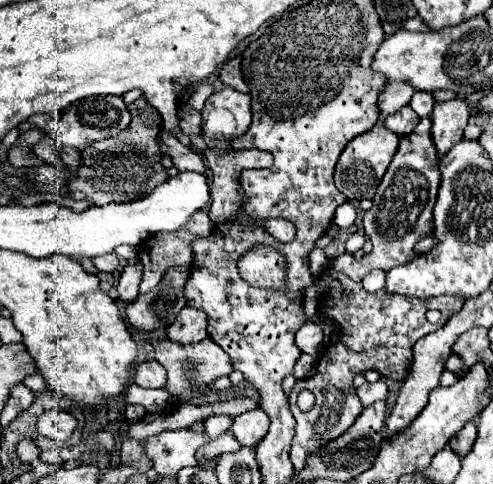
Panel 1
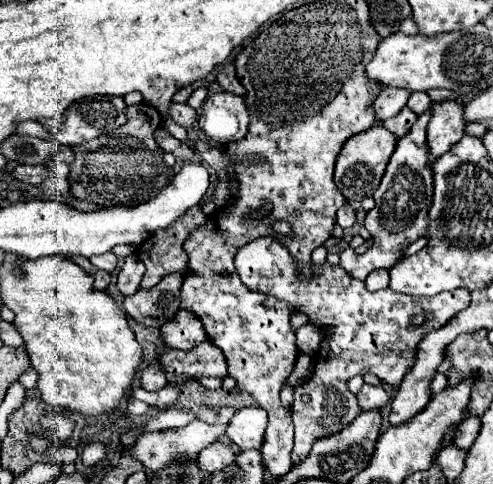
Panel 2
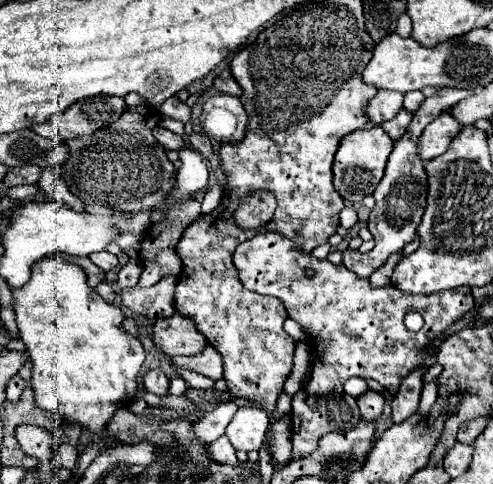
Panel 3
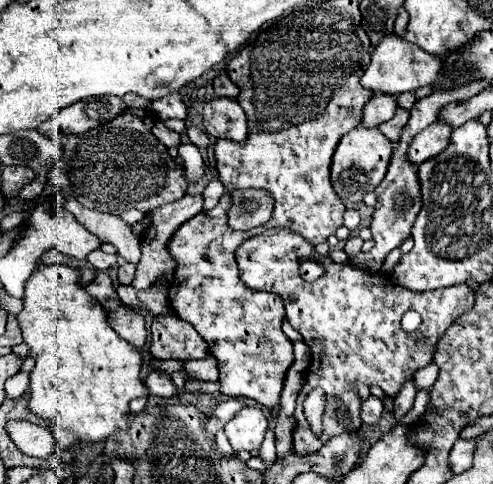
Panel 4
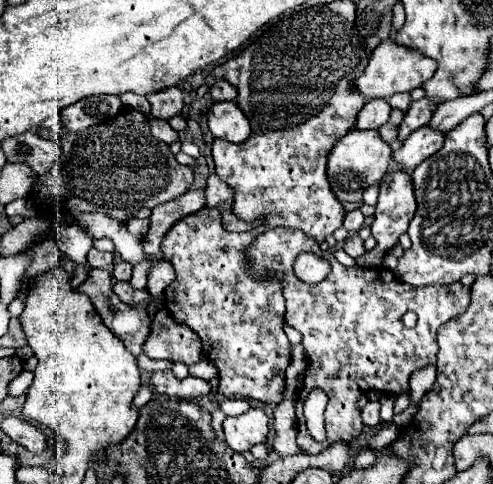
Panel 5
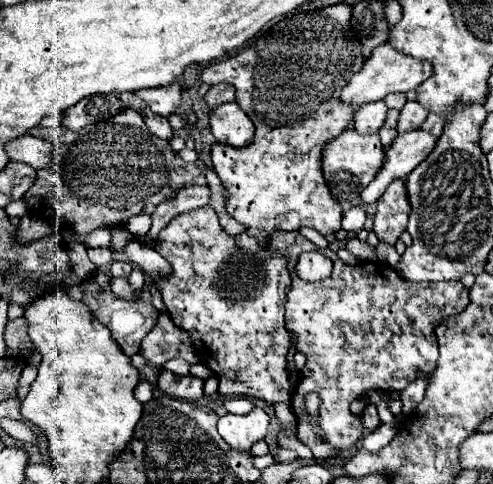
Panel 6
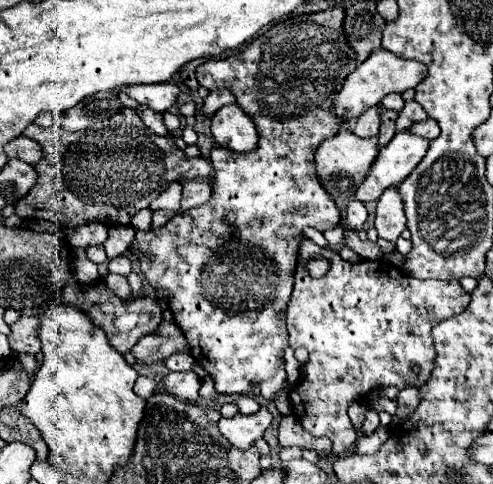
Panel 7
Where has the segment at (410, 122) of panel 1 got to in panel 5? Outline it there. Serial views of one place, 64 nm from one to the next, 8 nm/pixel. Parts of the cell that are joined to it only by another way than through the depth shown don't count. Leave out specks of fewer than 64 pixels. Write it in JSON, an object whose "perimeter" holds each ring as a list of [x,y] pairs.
{"perimeter":[[[392,110],[390,120],[388,120],[384,126],[378,128],[382,140],[386,140],[388,144],[394,144],[394,142],[398,140],[398,128],[400,128],[402,120],[404,120],[404,112],[400,112],[400,110]]]}

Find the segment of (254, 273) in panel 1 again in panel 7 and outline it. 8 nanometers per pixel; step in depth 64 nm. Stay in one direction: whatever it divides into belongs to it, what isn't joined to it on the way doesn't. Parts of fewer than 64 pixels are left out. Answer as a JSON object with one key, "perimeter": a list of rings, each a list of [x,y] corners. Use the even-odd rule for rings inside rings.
{"perimeter":[[[300,238],[294,278],[296,282],[286,310],[286,328],[290,334],[290,348],[306,348],[310,358],[304,366],[302,382],[290,390],[292,410],[306,432],[316,438],[330,438],[332,454],[342,454],[358,440],[358,432],[348,418],[348,406],[374,388],[396,386],[402,390],[408,386],[422,386],[430,378],[436,360],[436,348],[430,334],[432,328],[438,322],[464,312],[470,302],[470,294],[464,292],[458,280],[416,280],[402,274],[386,260],[360,260],[356,264],[344,262],[338,252],[320,248],[308,238]],[[308,256],[328,258],[328,274],[322,278],[310,278],[302,270],[302,262]]]}

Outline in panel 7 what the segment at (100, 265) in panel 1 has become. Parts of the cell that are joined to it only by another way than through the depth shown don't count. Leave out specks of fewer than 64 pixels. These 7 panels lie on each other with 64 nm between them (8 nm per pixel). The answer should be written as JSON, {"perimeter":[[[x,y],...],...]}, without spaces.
{"perimeter":[[[90,246],[90,248],[86,248],[86,256],[88,256],[92,262],[96,262],[96,264],[108,262],[108,256],[106,256],[104,246]]]}

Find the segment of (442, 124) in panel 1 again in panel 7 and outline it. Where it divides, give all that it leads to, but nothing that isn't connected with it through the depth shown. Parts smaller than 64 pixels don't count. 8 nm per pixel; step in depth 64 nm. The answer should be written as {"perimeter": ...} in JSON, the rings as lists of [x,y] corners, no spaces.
{"perimeter":[[[398,132],[386,146],[380,148],[372,172],[356,190],[356,200],[372,202],[382,196],[388,186],[398,186],[424,158],[430,140],[412,132]]]}

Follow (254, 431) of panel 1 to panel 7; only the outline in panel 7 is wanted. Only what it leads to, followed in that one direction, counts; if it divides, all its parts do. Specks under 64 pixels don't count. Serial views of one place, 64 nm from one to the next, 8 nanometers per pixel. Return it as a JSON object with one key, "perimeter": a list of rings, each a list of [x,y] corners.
{"perimeter":[[[260,407],[258,412],[244,416],[236,414],[232,418],[222,418],[218,422],[220,434],[238,450],[250,448],[258,438],[264,436],[266,428],[272,423],[272,415],[266,407]]]}

